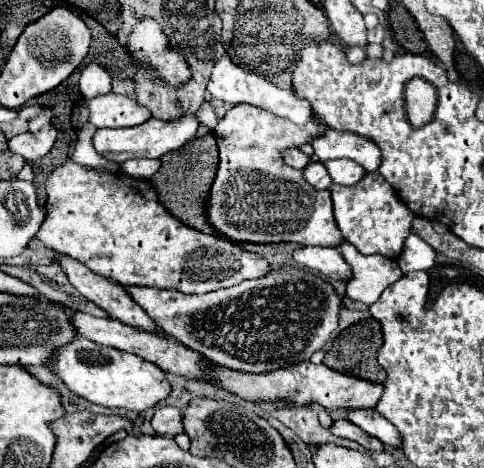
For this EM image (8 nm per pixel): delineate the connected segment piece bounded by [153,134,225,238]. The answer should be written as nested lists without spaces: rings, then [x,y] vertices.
[[[211,134],[211,136],[205,136],[203,140],[185,144],[179,150],[167,152],[161,158],[159,172],[153,176],[153,186],[157,188],[163,206],[167,206],[167,210],[173,216],[177,216],[181,222],[185,222],[187,226],[197,228],[205,234],[225,238],[223,234],[219,234],[215,230],[215,226],[207,218],[207,202],[209,202],[209,192],[211,192],[213,180],[217,176],[217,168],[219,168],[219,150],[217,150],[215,136]]]

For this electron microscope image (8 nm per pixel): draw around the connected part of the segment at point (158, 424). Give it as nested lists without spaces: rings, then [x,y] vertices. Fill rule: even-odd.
[[[163,406],[155,412],[155,416],[151,418],[151,426],[157,434],[161,436],[175,436],[183,432],[183,424],[181,424],[181,410],[179,408],[171,408],[171,406]]]

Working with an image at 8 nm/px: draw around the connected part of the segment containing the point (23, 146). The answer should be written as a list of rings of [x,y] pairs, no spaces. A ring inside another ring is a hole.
[[[45,124],[37,134],[25,132],[25,134],[11,138],[9,148],[15,154],[23,156],[27,162],[35,162],[35,160],[41,160],[43,156],[49,154],[49,150],[53,148],[55,136],[57,136],[57,130],[51,124]]]

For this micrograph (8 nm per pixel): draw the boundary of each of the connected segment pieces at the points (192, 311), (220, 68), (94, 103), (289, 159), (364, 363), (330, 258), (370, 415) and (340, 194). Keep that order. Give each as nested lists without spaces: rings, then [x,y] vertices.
[[[281,266],[261,278],[203,296],[143,286],[127,290],[167,336],[219,366],[247,374],[265,374],[309,360],[337,328],[341,308],[341,296],[327,280],[297,266]]]
[[[225,54],[217,60],[217,64],[213,66],[211,78],[207,84],[207,90],[214,98],[224,98],[224,101],[232,105],[249,104],[249,106],[257,106],[261,110],[267,110],[279,118],[291,120],[293,124],[307,124],[311,118],[311,106],[307,106],[307,102],[297,100],[295,94],[291,94],[291,90],[281,90],[277,86],[273,86],[271,82],[267,82],[263,76],[257,76],[253,72],[245,72],[241,70],[237,64],[231,62],[231,58]]]
[[[103,94],[87,102],[89,106],[89,122],[95,128],[125,128],[125,126],[139,126],[151,118],[149,110],[137,104],[135,100],[123,94]]]
[[[289,148],[289,150],[283,150],[283,162],[295,170],[303,170],[307,164],[309,164],[309,156],[305,156],[301,150],[297,148]]]
[[[375,318],[369,320],[361,320],[353,326],[349,326],[341,336],[337,336],[335,340],[331,340],[327,352],[325,352],[325,360],[323,364],[341,372],[341,374],[349,374],[349,376],[357,376],[363,380],[371,380],[371,382],[385,382],[385,370],[379,366],[377,362],[377,350],[383,346],[383,332],[381,332],[381,324]]]
[[[299,248],[293,254],[293,260],[299,266],[321,272],[327,278],[349,282],[353,278],[351,266],[343,260],[343,256],[335,248]]]
[[[371,408],[347,410],[347,418],[349,418],[349,422],[357,424],[367,434],[379,438],[383,444],[399,446],[399,432],[395,430],[395,426],[387,418],[379,416],[375,410],[371,410]]]
[[[367,172],[355,186],[331,186],[333,210],[337,226],[341,228],[347,242],[351,242],[363,254],[383,254],[397,258],[403,250],[403,242],[411,232],[411,210],[403,208],[399,196],[391,190],[389,182],[379,172]]]

